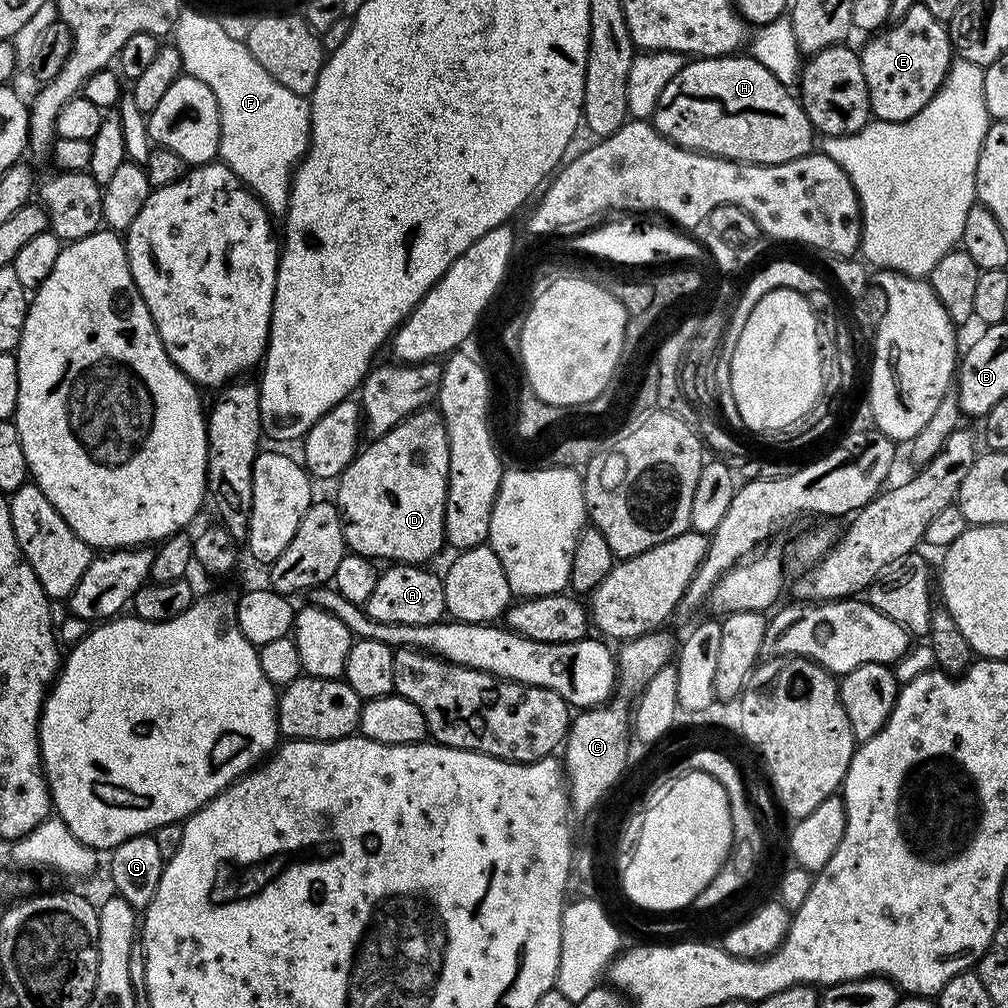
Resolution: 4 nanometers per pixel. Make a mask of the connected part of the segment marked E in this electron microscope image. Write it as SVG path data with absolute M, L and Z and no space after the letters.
M917 2L906 10L906 14L895 22L889 23L883 30L875 33L872 40L865 48L859 49L860 61L862 62L862 74L866 74L866 86L870 90L870 106L875 119L886 122L906 122L938 94L946 74L950 70L954 59L952 37L949 29L922 2Z

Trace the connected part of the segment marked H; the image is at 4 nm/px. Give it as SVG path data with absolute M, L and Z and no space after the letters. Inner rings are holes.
M750 54L695 57L670 78L651 123L674 144L740 163L781 165L811 155L816 131L795 93Z

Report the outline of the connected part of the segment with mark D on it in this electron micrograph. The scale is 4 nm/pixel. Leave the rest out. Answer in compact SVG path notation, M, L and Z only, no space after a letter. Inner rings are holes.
M439 411L415 412L398 426L394 426L390 434L371 441L367 447L357 452L335 485L337 488L334 503L340 509L340 517L344 519L345 545L355 555L366 556L376 562L384 560L383 562L421 566L432 562L428 560L434 559L446 548L444 511L447 508L449 470L447 430Z

